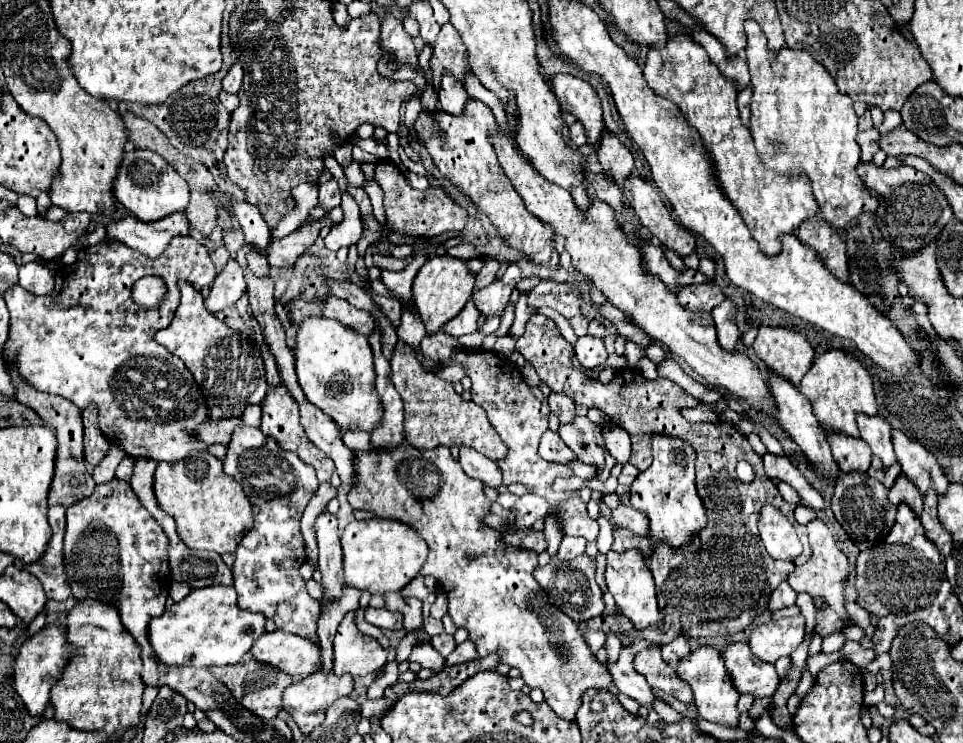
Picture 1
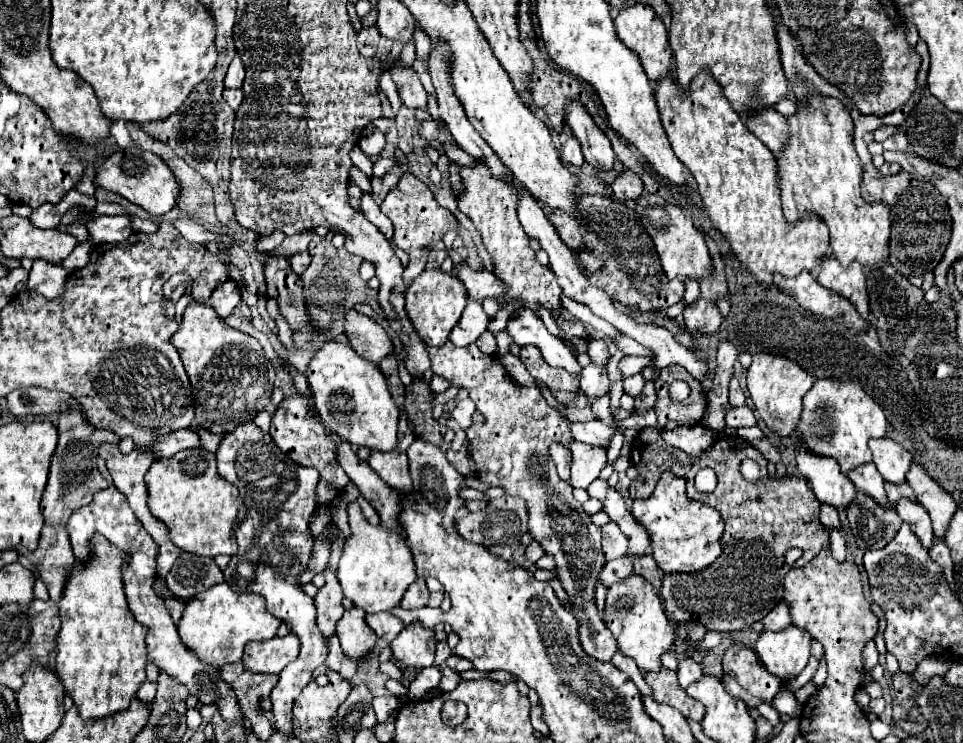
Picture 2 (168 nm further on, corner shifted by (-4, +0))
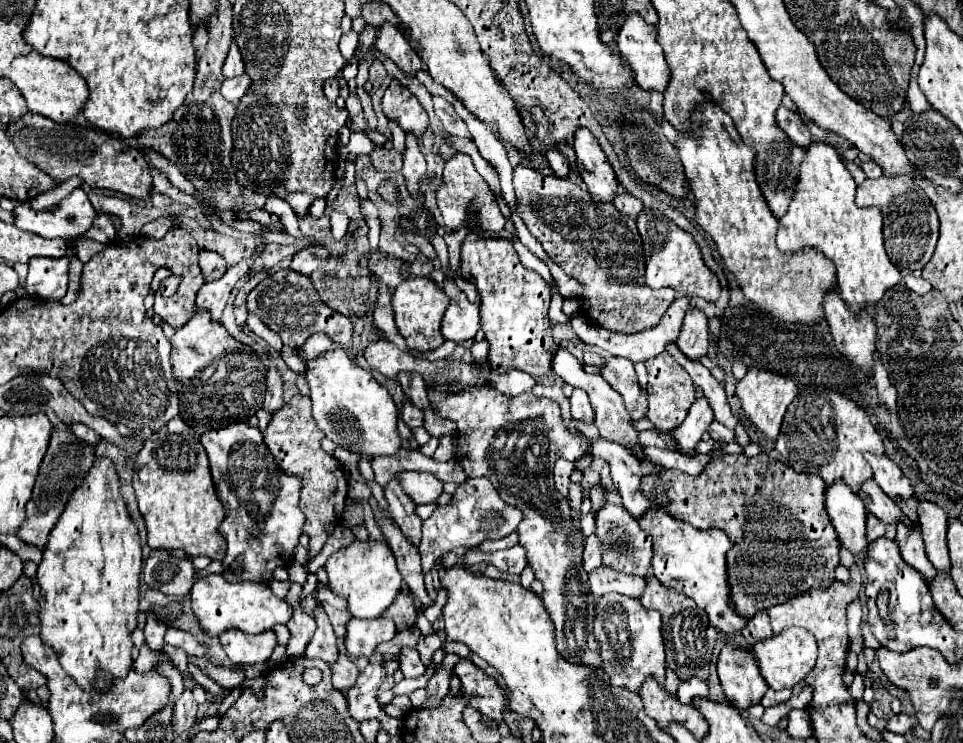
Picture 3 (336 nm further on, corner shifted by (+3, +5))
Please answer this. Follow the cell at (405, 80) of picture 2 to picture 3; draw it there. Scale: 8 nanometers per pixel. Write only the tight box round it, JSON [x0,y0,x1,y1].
[383,80,429,138]

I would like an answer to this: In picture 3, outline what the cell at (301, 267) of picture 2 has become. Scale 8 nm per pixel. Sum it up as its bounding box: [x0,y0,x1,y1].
[291,246,327,276]

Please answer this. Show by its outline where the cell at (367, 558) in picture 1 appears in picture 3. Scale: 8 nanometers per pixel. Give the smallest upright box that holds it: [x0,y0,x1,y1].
[325,540,403,618]

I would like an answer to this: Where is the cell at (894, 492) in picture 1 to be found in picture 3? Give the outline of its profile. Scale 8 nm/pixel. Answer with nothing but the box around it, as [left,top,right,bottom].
[895,522,935,582]

